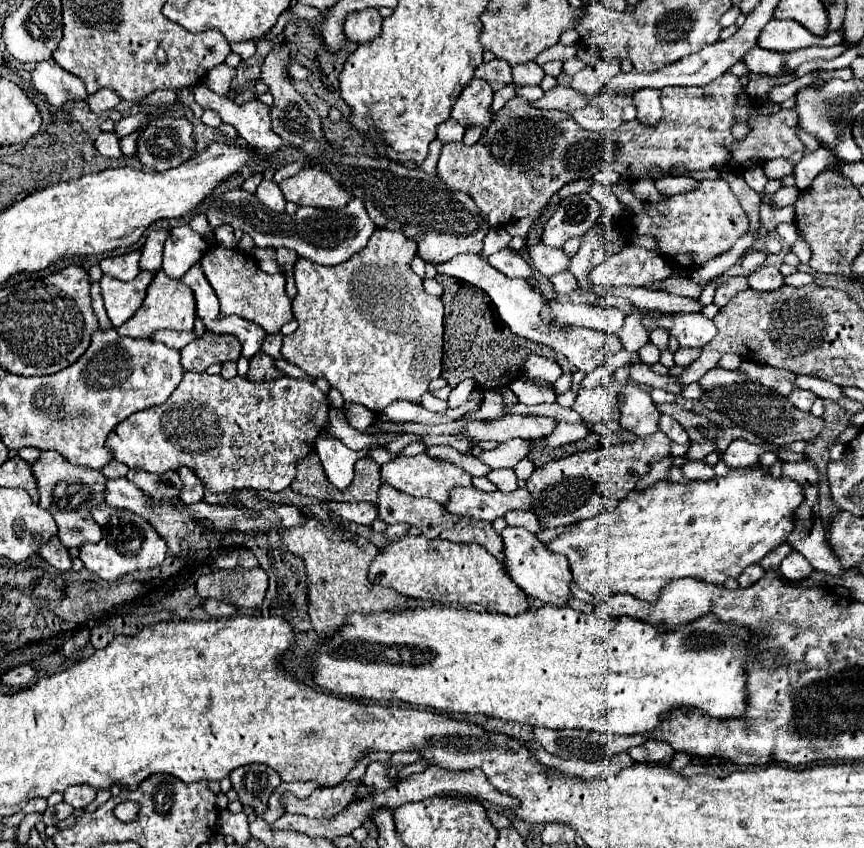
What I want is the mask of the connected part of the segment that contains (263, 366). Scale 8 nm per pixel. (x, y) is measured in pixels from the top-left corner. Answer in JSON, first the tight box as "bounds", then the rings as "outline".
{"bounds":[247,352,283,382],"outline":[[[259,352],[255,358],[251,358],[249,362],[249,372],[247,378],[251,382],[263,382],[263,380],[271,380],[273,376],[281,376],[283,372],[275,366],[275,358],[271,358],[265,352]]]}

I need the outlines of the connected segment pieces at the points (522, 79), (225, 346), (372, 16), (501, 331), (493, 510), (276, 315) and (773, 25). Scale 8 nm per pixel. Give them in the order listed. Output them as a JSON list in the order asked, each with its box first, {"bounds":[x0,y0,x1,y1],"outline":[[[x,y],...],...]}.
[{"bounds":[513,62,545,86],"outline":[[[535,62],[513,66],[513,84],[515,86],[539,86],[543,76],[545,76],[543,68]]]},{"bounds":[181,332,241,372],"outline":[[[205,332],[181,350],[181,366],[191,372],[205,372],[215,362],[239,360],[241,346],[235,336]]]},{"bounds":[345,8,381,44],"outline":[[[365,8],[365,10],[359,10],[359,12],[351,12],[347,14],[345,18],[345,34],[363,44],[363,42],[369,42],[371,38],[375,38],[381,30],[381,14],[375,10],[375,8]]]},{"bounds":[435,274,577,390],"outline":[[[437,274],[435,280],[445,288],[441,296],[445,306],[445,348],[441,376],[451,388],[455,388],[465,378],[477,380],[477,386],[481,390],[499,390],[503,386],[509,386],[513,380],[521,378],[523,360],[529,354],[537,354],[539,350],[541,356],[555,360],[563,368],[563,372],[577,370],[567,358],[555,354],[555,350],[547,346],[539,348],[539,344],[511,334],[511,330],[507,330],[507,324],[499,318],[495,306],[491,306],[491,300],[487,298],[487,294],[483,294],[483,290],[443,274]]]},{"bounds":[445,486,533,522],"outline":[[[469,486],[453,490],[445,508],[457,516],[469,516],[493,522],[495,518],[503,516],[507,510],[531,510],[531,504],[533,498],[525,488],[517,488],[513,492],[497,490],[487,494]]]},{"bounds":[201,246,293,334],"outline":[[[211,246],[207,254],[201,260],[201,268],[215,290],[219,304],[221,304],[221,318],[227,316],[239,316],[243,320],[259,324],[267,334],[275,334],[281,330],[283,324],[293,320],[291,312],[291,300],[285,294],[285,276],[283,274],[267,274],[259,268],[255,268],[251,258],[245,258],[237,250],[223,248],[223,246]]]},{"bounds":[757,18,839,52],"outline":[[[773,18],[761,30],[757,44],[761,44],[761,48],[773,50],[773,52],[793,52],[793,50],[809,48],[809,46],[835,46],[835,44],[839,44],[839,40],[835,34],[829,34],[825,38],[815,36],[807,28],[797,24],[795,20]]]}]

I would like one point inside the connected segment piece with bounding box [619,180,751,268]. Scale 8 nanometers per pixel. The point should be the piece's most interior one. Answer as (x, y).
(691, 228)

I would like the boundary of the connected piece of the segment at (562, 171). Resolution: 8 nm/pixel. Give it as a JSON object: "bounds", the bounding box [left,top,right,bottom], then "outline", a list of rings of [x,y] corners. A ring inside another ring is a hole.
{"bounds":[439,72,803,226],"outline":[[[725,72],[715,82],[709,82],[701,88],[667,88],[661,90],[661,102],[663,102],[663,118],[655,126],[645,126],[637,120],[623,122],[615,132],[591,132],[581,128],[571,114],[561,110],[541,110],[531,106],[525,98],[515,96],[511,98],[493,118],[491,126],[483,132],[481,140],[473,146],[465,146],[463,142],[445,144],[439,158],[439,178],[455,190],[467,192],[475,204],[489,216],[489,226],[505,226],[513,220],[519,220],[523,216],[537,216],[539,210],[547,204],[547,200],[567,182],[579,180],[579,178],[591,178],[591,172],[595,174],[599,168],[607,166],[621,174],[625,180],[629,176],[629,182],[649,178],[651,170],[661,170],[663,176],[669,176],[667,170],[671,168],[685,168],[685,170],[709,170],[715,166],[729,166],[731,172],[735,170],[747,170],[751,166],[763,166],[769,160],[775,158],[789,158],[793,152],[803,150],[803,142],[797,136],[797,118],[793,110],[779,110],[775,114],[761,114],[759,106],[751,100],[747,100],[747,112],[749,112],[749,132],[743,140],[737,140],[731,130],[735,126],[735,110],[741,104],[741,92],[743,86],[737,76]]]}

